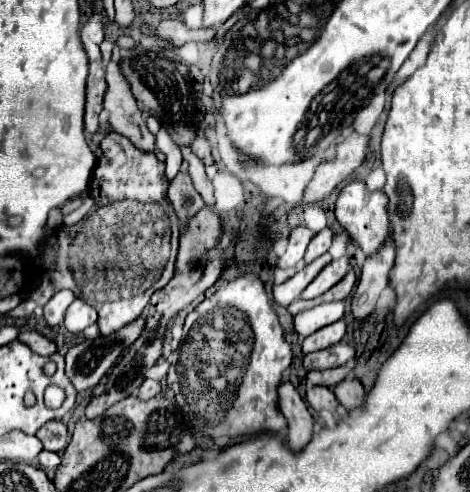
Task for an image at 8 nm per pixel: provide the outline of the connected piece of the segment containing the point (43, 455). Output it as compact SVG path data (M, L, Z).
M42 450L42 452L40 452L40 456L38 456L38 462L40 462L40 466L42 466L44 470L52 472L52 470L56 470L56 468L60 466L60 456L58 456L56 452Z

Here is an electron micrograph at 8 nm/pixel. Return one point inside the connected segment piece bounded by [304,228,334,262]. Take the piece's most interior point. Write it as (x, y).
(321, 242)

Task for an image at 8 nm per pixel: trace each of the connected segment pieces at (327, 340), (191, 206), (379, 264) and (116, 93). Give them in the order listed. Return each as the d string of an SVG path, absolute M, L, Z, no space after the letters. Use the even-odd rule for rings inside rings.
M338 320L334 324L328 324L320 330L316 330L314 334L306 336L304 342L302 342L302 350L304 354L310 354L310 352L316 352L316 350L324 350L328 346L334 346L338 344L346 334L346 320Z
M178 172L178 176L170 182L168 200L170 200L172 206L174 206L174 212L176 212L178 220L180 220L180 226L184 226L186 220L188 220L190 216L194 216L194 214L204 206L204 200L202 200L202 196L194 190L188 172Z
M392 234L384 242L384 246L368 256L362 266L362 274L352 298L352 314L356 318L366 318L380 296L380 292L388 286L390 282L390 268L394 262L394 246L392 246Z
M114 48L112 62L106 70L106 82L108 90L104 96L104 108L110 112L110 124L114 132L120 132L126 136L136 148L144 152L156 152L156 138L146 128L146 122L142 120L142 112L132 98L128 82L124 82L124 76L118 68L120 62L120 50Z

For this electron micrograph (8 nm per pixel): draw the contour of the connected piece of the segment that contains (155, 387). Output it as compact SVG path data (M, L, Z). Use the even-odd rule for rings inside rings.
M148 378L148 380L144 380L142 386L136 390L136 396L140 396L142 400L150 400L150 398L154 398L154 396L160 394L160 392L162 392L162 384L160 384L158 380Z

